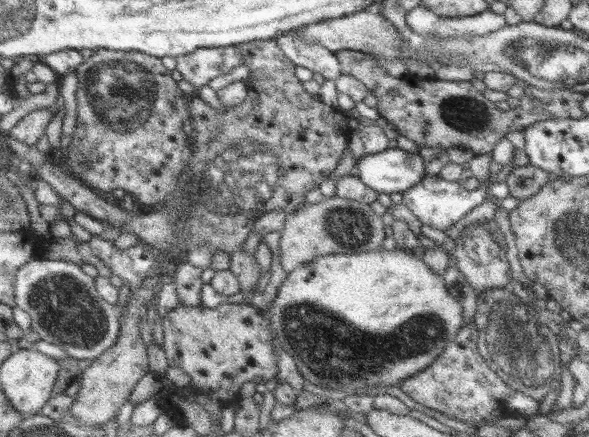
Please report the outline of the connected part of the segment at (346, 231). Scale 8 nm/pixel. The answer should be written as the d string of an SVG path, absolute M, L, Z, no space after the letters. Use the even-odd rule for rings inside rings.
M335 194L333 197L325 197L320 203L305 204L305 207L295 212L290 212L285 229L281 232L281 264L285 265L285 270L290 274L295 272L301 265L309 265L317 258L324 257L332 253L354 254L369 252L373 249L382 248L384 234L384 222L370 208L369 203L357 202L349 198L341 198Z

